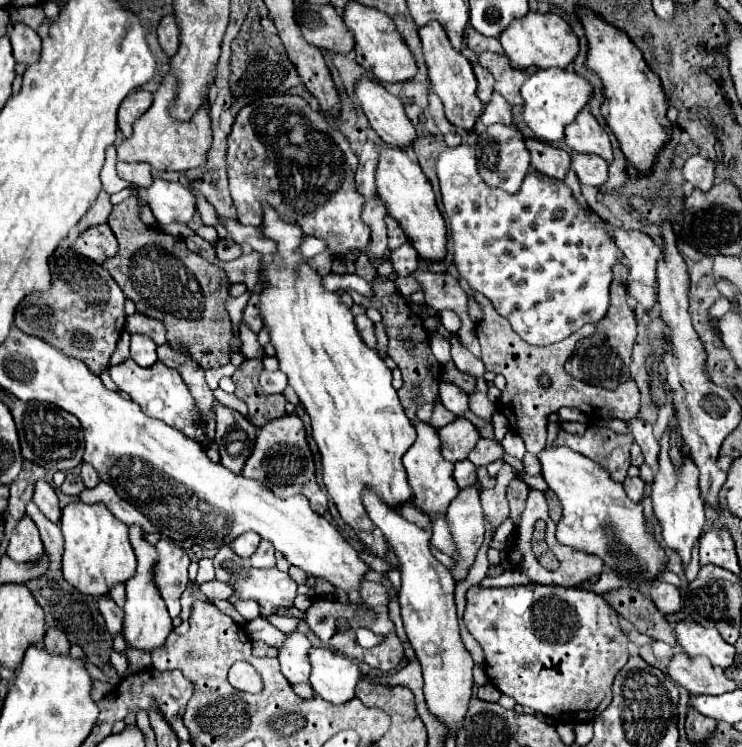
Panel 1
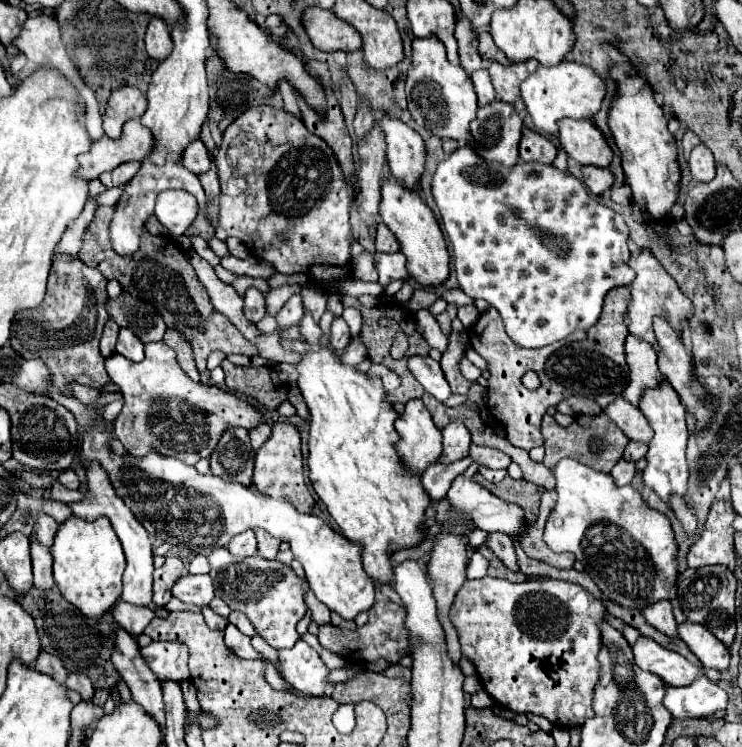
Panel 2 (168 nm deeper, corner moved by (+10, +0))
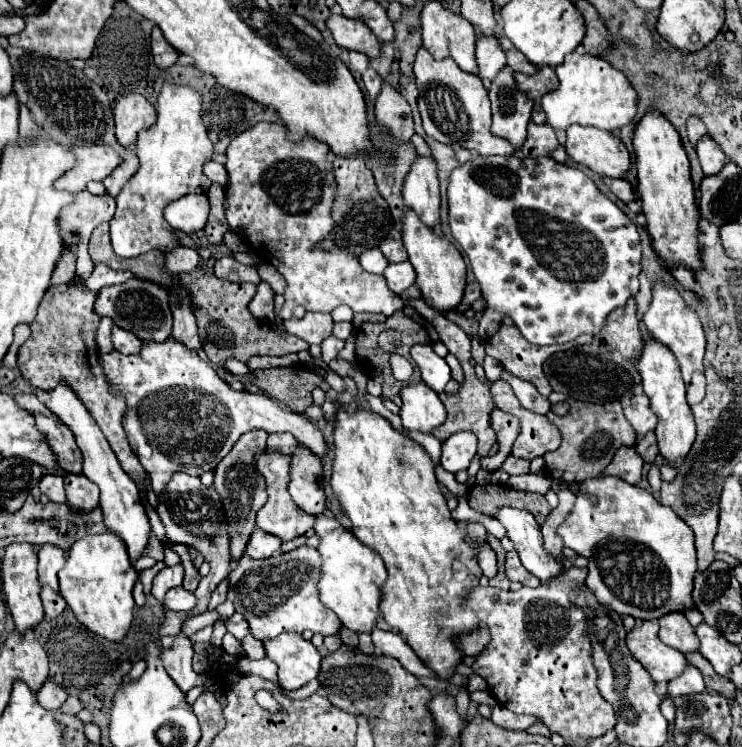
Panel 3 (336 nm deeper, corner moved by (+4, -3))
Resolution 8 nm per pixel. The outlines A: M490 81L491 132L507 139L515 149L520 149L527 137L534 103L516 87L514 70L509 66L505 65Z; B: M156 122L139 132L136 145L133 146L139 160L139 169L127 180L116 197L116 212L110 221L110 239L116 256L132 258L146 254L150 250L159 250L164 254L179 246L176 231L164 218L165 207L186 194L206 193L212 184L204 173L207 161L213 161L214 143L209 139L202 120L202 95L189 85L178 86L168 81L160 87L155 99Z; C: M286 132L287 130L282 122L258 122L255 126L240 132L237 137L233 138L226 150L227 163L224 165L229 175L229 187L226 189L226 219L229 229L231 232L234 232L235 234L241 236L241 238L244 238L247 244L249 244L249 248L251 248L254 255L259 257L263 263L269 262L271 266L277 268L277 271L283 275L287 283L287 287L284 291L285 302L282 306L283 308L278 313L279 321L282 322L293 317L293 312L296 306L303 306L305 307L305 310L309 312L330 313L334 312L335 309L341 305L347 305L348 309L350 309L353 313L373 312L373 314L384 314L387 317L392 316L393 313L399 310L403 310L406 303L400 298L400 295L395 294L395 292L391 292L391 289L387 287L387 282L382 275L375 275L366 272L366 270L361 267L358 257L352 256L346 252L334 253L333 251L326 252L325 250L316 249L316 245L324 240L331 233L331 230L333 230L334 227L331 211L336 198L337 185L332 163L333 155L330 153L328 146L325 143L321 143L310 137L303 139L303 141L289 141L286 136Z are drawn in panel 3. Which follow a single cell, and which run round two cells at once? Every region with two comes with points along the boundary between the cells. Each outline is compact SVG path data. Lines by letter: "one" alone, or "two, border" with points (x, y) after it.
A: one
B: one
C: one

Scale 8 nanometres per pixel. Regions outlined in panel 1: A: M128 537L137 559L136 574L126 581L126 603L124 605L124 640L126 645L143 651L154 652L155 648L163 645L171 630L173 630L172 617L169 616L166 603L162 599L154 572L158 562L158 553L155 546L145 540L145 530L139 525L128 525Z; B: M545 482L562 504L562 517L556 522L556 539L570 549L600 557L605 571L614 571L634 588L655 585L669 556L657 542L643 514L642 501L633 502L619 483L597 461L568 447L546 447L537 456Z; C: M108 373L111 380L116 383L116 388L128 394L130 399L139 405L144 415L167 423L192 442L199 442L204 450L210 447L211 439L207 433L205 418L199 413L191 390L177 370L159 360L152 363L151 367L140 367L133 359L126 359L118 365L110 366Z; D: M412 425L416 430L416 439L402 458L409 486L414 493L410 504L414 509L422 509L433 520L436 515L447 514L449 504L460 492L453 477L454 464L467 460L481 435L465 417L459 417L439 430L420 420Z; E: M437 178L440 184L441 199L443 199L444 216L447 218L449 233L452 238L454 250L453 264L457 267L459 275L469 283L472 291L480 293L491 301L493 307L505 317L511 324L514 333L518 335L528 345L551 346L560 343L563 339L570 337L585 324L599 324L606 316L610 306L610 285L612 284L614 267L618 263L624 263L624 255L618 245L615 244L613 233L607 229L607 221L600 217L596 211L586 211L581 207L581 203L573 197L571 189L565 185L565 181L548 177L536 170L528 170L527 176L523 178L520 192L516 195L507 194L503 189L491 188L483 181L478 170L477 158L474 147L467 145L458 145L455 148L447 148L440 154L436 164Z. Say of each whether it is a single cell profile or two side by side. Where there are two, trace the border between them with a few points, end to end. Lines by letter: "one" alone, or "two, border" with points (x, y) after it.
A: one
B: one
C: one
D: two, border (438, 430), (440, 452), (447, 460), (454, 463)
E: one

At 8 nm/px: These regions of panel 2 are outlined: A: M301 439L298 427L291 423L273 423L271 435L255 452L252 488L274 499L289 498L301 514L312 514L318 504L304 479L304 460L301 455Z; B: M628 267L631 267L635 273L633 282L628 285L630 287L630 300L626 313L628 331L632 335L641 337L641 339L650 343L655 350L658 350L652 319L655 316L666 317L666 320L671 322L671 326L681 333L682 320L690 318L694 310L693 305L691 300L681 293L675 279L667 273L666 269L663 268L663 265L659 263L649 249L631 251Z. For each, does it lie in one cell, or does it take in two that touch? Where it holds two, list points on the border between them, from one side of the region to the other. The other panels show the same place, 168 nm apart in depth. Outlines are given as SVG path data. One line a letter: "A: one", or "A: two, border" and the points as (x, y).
A: one
B: one

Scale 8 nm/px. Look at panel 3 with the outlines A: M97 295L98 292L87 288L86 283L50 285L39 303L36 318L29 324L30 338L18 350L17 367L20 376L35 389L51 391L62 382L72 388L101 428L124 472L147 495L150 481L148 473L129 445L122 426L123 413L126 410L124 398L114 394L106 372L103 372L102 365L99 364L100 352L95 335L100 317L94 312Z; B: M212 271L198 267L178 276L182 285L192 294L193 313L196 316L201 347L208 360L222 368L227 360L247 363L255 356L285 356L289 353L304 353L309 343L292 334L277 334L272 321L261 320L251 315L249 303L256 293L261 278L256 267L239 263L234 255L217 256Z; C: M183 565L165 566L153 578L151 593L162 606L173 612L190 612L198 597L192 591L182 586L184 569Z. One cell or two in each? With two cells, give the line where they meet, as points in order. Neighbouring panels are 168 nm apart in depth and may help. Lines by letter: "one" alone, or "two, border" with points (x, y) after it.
A: one
B: two, border (213, 272), (226, 281), (236, 283), (250, 282), (256, 285)
C: two, border (181, 586), (172, 587), (164, 595), (162, 603)

